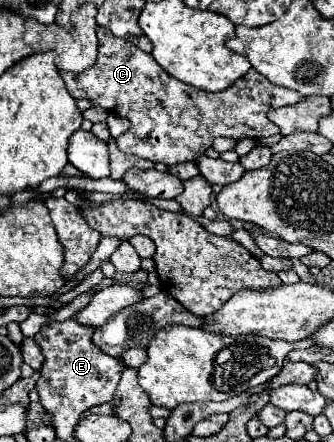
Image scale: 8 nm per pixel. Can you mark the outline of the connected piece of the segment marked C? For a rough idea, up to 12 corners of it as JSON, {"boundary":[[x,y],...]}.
{"boundary":[[97,26],[77,100],[127,118],[119,150],[165,166],[219,136],[279,134],[299,92],[253,68],[223,92],[171,78]]}

